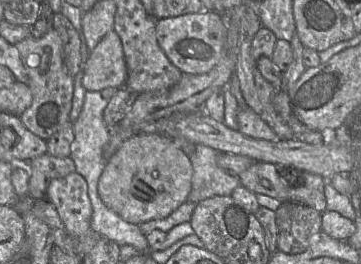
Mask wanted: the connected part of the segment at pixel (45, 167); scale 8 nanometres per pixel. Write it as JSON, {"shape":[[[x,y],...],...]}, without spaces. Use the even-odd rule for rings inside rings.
{"shape":[[[48,153],[32,159],[27,164],[30,174],[28,196],[41,200],[46,198],[49,183],[76,172],[71,157],[55,157]]]}

